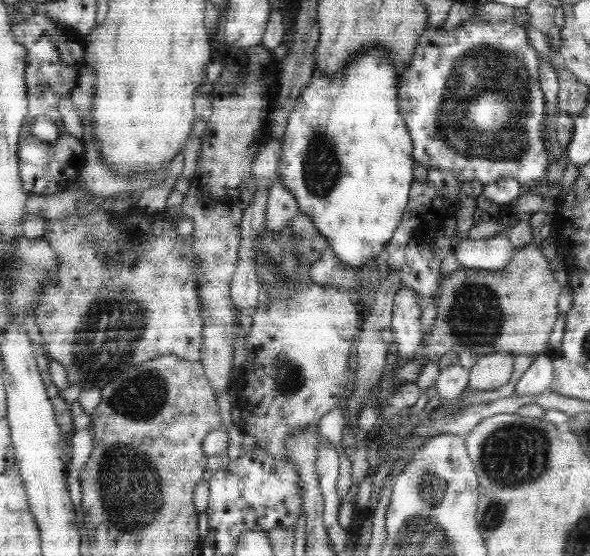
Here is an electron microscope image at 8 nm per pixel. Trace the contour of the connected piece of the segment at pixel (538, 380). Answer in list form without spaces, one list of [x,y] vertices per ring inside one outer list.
[[[543,352],[536,356],[527,374],[515,385],[515,396],[532,396],[550,390],[553,381],[553,363],[549,353]]]

